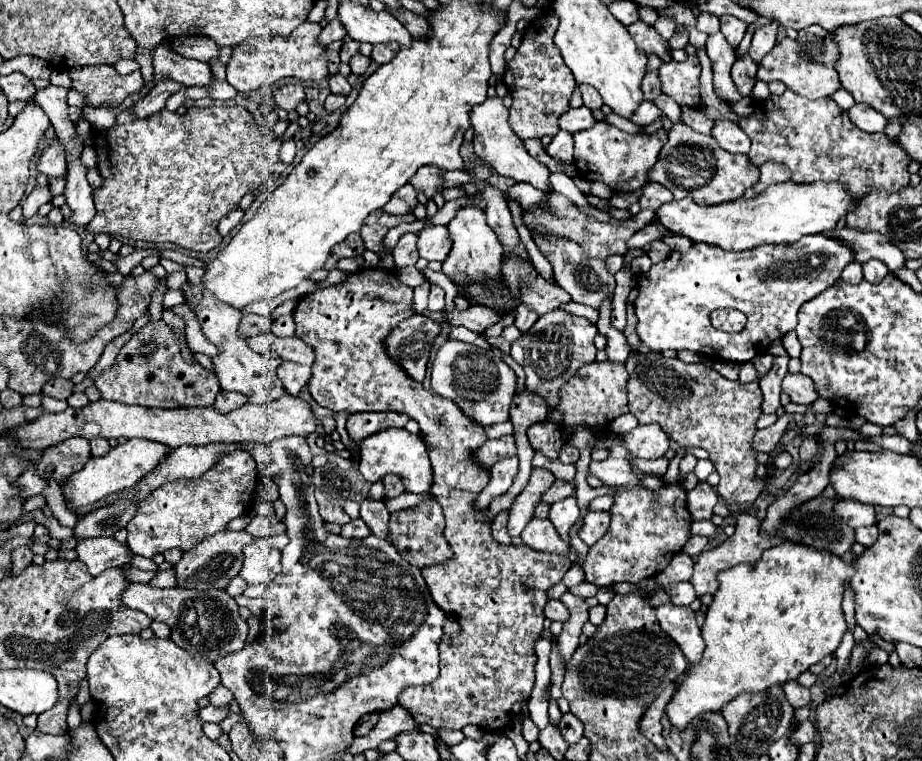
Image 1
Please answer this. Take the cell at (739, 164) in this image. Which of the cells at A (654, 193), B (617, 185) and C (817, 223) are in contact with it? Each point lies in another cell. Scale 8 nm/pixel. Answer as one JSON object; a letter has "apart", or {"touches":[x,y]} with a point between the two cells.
{"A":{"touches":[664,187]},"B":{"touches":[658,156]},"C":{"touches":[707,205]}}

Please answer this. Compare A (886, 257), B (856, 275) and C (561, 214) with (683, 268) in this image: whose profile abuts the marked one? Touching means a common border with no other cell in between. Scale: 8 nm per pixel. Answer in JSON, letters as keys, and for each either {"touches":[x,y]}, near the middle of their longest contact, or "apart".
{"A":{"touches":[842,243]},"B":{"touches":[843,267]},"C":"apart"}

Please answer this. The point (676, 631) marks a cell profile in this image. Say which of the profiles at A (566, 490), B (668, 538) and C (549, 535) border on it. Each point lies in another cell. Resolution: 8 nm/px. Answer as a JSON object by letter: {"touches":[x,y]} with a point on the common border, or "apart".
{"A":"apart","B":"apart","C":"apart"}

